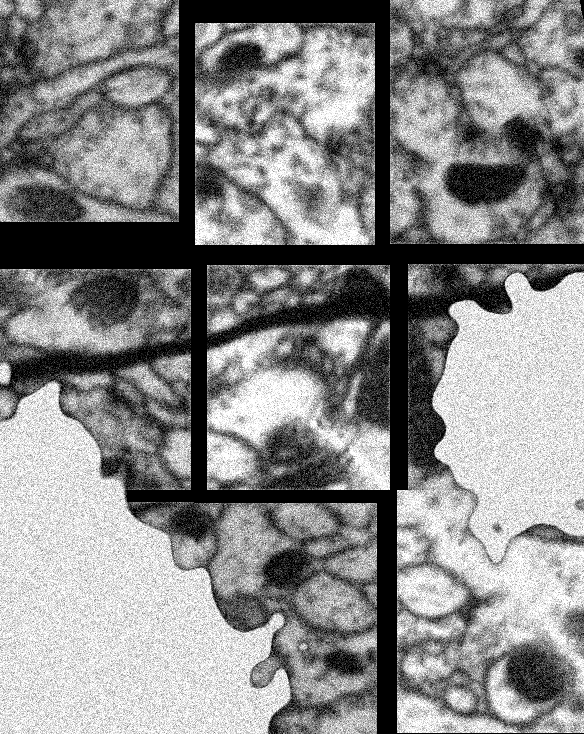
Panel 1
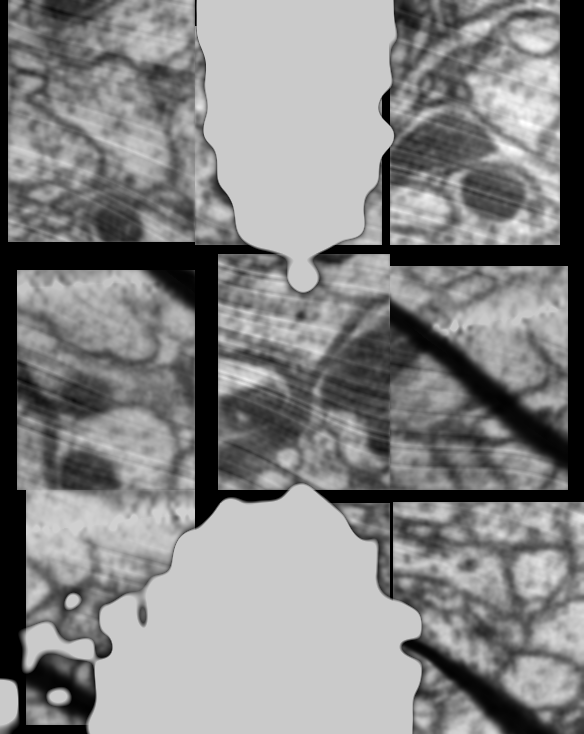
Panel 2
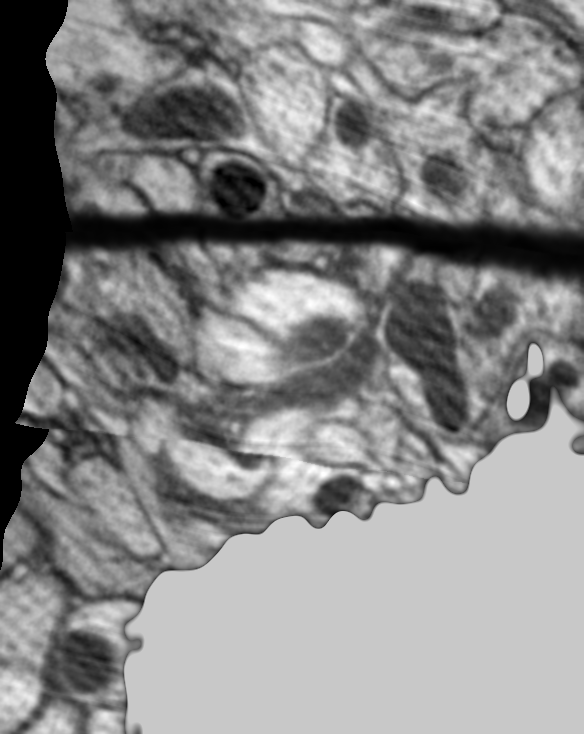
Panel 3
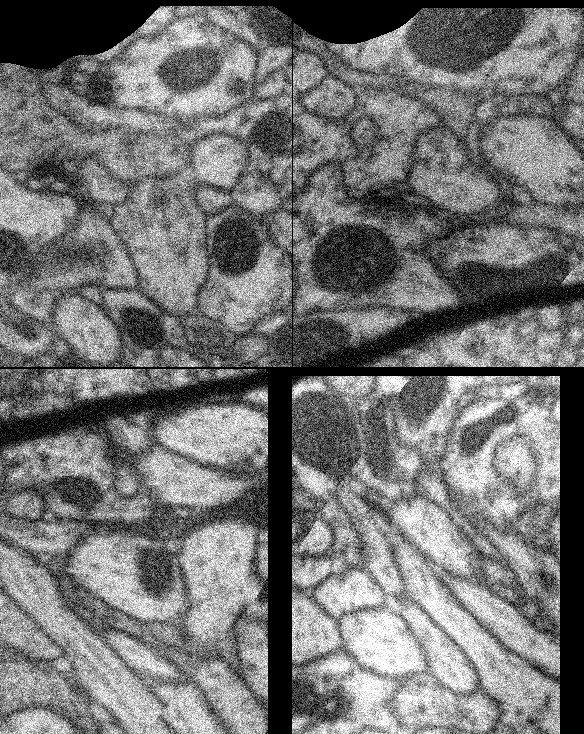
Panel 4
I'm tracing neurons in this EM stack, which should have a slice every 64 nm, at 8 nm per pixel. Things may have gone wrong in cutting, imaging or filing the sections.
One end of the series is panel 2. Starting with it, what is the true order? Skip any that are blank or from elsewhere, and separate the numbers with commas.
2, 1, 3, 4

